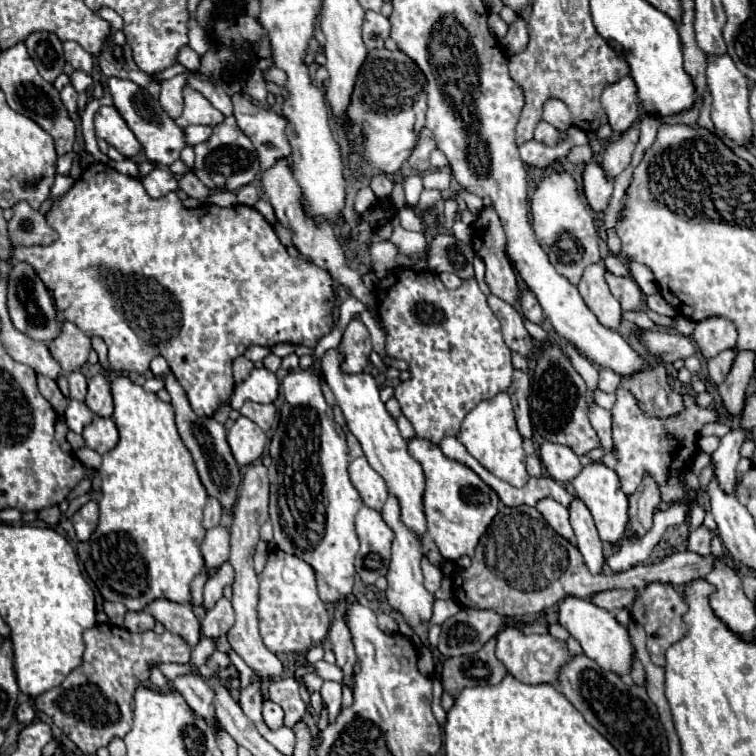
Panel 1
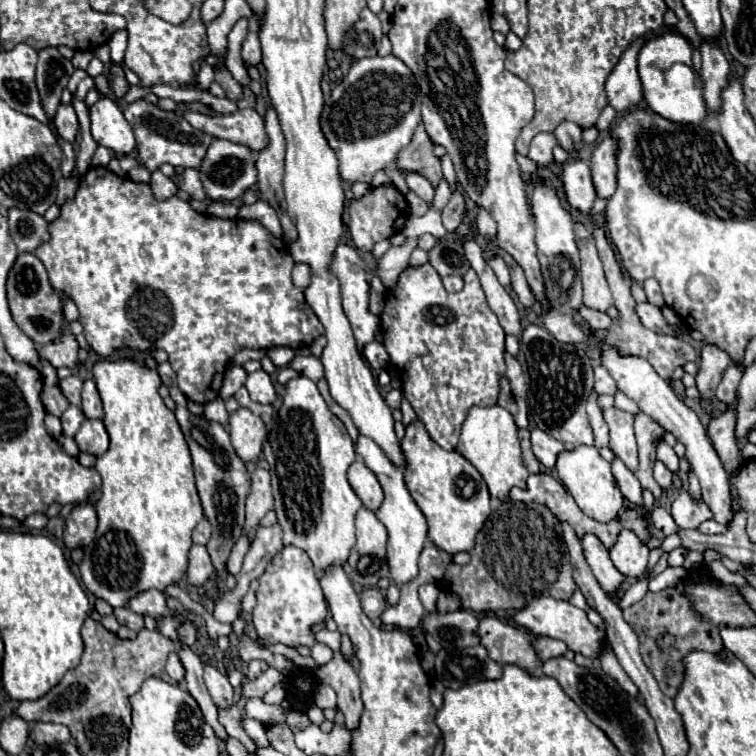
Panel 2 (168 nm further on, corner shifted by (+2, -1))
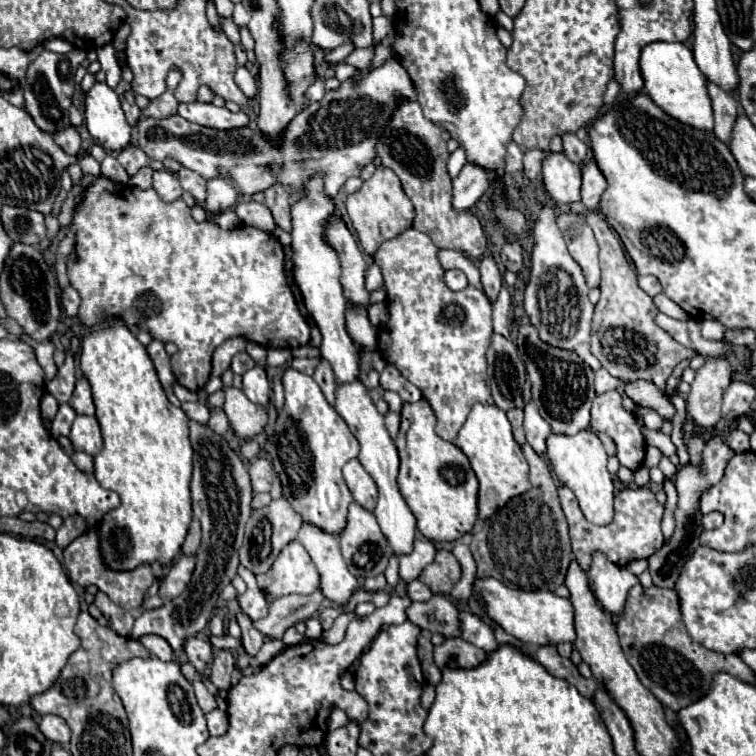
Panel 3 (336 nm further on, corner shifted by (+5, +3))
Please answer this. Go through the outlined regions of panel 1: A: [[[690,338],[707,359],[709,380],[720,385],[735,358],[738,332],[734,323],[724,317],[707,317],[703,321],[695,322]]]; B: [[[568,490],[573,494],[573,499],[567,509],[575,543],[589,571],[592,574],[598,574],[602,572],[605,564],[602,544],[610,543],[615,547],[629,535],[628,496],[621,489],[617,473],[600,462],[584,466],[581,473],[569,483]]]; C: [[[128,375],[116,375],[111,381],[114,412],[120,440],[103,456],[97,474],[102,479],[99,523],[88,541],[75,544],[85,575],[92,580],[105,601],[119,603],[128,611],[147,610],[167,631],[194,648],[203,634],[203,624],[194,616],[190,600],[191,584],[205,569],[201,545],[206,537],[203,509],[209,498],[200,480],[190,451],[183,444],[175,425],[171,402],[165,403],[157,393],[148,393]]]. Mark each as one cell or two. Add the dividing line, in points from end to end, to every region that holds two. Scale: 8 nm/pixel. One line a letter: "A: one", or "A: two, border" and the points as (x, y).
A: two, border (734, 350), (726, 348), (707, 360)
B: two, border (573, 496), (575, 495), (589, 511), (598, 536), (603, 542)
C: two, border (189, 604), (175, 602), (167, 598), (157, 598), (147, 609)

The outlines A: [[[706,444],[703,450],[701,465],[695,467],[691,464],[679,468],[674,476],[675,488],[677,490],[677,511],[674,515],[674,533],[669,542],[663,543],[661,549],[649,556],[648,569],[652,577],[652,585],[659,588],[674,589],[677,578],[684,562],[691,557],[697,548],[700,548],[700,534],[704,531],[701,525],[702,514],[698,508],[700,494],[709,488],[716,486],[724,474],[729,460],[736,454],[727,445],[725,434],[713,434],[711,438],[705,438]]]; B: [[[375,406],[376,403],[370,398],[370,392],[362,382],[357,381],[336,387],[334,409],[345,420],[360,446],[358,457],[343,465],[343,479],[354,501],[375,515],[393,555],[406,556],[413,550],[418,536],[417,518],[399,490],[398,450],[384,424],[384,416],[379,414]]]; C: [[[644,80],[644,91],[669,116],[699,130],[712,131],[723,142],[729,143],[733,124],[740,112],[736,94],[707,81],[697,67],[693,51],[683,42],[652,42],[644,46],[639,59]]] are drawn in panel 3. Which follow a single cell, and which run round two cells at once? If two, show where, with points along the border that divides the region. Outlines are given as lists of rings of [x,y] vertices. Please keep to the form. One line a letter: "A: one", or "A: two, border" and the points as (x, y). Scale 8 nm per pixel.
A: one
B: two, border (357, 457), (377, 488), (377, 499), (373, 512)
C: two, border (708, 81), (706, 83), (706, 92), (710, 97), (712, 109), (712, 130)

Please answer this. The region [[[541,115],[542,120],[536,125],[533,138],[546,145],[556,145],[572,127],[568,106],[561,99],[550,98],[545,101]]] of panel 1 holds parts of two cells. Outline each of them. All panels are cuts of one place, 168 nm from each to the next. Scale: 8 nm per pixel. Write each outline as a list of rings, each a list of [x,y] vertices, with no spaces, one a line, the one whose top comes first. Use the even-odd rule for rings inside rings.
[[[550,98],[545,101],[541,115],[543,121],[554,125],[563,136],[572,127],[570,111],[561,99]]]
[[[540,120],[535,127],[533,138],[546,145],[556,145],[563,135],[554,128],[554,125],[546,121]]]

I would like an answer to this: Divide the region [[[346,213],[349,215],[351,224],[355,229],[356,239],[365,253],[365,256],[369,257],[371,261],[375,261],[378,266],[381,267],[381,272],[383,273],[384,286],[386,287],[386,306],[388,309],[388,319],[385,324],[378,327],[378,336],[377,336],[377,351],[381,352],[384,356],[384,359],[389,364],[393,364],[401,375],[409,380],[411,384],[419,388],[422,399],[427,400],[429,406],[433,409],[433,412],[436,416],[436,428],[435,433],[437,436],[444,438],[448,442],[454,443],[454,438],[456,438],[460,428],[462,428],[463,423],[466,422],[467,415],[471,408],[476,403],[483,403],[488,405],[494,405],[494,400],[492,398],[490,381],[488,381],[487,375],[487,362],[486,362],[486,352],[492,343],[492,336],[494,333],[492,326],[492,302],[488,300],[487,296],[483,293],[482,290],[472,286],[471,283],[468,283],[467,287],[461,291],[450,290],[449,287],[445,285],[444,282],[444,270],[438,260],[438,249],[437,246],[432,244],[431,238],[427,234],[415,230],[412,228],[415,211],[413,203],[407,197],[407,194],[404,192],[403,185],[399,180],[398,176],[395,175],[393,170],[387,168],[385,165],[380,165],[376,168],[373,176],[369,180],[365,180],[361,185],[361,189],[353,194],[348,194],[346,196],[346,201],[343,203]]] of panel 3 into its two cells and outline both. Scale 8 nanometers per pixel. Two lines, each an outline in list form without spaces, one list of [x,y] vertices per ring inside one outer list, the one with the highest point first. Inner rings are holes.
[[[385,165],[378,166],[373,176],[363,182],[360,190],[348,194],[343,206],[357,232],[357,241],[369,258],[375,255],[381,243],[411,228],[415,216],[413,203],[405,194],[401,181],[395,172]]]
[[[409,228],[391,240],[381,243],[370,258],[381,267],[386,287],[388,319],[378,327],[377,351],[401,375],[419,388],[436,416],[435,433],[454,443],[467,415],[476,403],[494,405],[487,375],[486,352],[492,343],[492,302],[482,290],[468,283],[461,291],[450,290],[444,282],[444,270],[438,260],[437,246],[427,234]]]

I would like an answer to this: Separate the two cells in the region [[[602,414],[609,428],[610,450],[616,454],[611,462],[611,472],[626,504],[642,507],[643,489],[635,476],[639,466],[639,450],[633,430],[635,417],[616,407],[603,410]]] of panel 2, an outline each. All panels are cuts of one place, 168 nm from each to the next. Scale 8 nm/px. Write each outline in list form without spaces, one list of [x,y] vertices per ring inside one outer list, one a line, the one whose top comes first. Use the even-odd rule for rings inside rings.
[[[611,407],[602,412],[609,428],[609,447],[628,470],[635,472],[639,466],[639,450],[633,430],[634,419],[628,412]]]
[[[617,457],[611,462],[611,472],[616,479],[620,492],[624,496],[626,504],[642,507],[643,489],[640,481],[635,476],[635,472],[628,470],[624,462],[621,462],[620,458]]]

